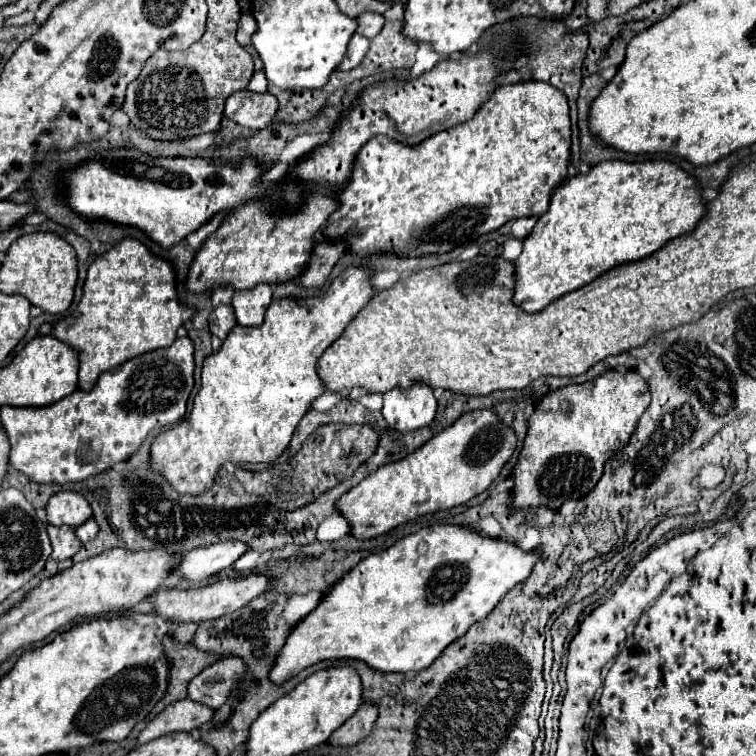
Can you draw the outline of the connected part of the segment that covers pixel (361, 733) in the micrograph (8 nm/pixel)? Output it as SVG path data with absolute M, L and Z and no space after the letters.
M362 703L358 711L350 717L350 721L346 721L330 735L328 743L332 747L352 747L364 737L368 737L374 721L376 721L376 707L372 703Z

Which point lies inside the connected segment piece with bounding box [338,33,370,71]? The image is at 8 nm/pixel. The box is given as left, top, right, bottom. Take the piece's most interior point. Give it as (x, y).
(358, 45)

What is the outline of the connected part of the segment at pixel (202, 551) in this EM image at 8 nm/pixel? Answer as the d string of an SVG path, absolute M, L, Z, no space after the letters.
M224 541L210 547L198 547L182 555L182 559L174 565L172 573L182 575L190 583L200 583L222 569L228 569L242 553L246 551L244 543Z

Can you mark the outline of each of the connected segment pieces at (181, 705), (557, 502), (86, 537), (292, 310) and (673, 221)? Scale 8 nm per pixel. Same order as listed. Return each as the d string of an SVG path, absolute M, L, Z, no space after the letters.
M190 699L170 703L142 729L142 733L138 735L138 745L144 745L152 739L158 739L174 731L192 731L202 723L210 721L212 715L214 715L214 709L194 703Z
M606 371L604 375L596 377L594 381L582 383L582 385L568 385L560 387L546 397L542 397L528 419L528 433L524 439L524 447L520 451L518 463L512 467L512 503L508 507L510 513L516 513L520 509L528 507L548 507L558 509L568 499L580 499L586 493L590 493L598 479L602 477L604 463L622 451L622 447L628 443L632 431L636 429L636 423L644 409L650 403L648 383L636 375L634 371Z
M88 519L88 521L82 523L80 527L76 527L74 531L76 531L76 535L78 535L78 539L80 539L82 543L88 543L88 541L92 541L92 539L96 537L96 533L98 533L98 523L94 523L94 519Z
M348 267L322 295L304 301L272 301L260 327L236 325L222 341L222 347L204 359L202 387L194 397L194 407L188 419L154 437L150 447L150 465L160 465L162 477L180 495L200 495L214 485L214 479L226 461L258 463L278 459L288 447L296 425L310 409L310 403L326 391L316 373L318 359L342 335L344 327L352 321L352 317L356 317L356 313L366 305L366 301L370 301L374 293L376 291L370 285L370 271L362 267Z
M602 161L594 165L588 173L566 179L552 191L550 207L540 215L538 223L522 243L522 253L514 259L514 305L538 313L548 307L554 299L594 281L604 271L638 261L652 251L658 251L670 239L690 233L696 221L704 215L704 201L700 199L700 189L696 179L684 173L676 163L668 161Z

